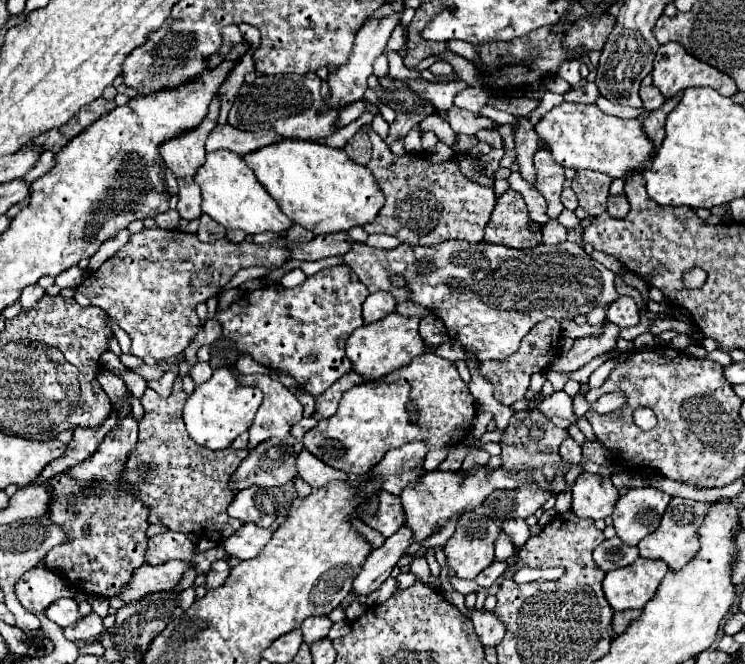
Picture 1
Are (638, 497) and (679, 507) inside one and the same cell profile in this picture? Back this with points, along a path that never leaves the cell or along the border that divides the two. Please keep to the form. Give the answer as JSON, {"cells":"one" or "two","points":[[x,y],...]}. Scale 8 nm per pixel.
{"cells":"two","points":[[637,546],[644,536],[658,529],[662,516],[673,497]]}

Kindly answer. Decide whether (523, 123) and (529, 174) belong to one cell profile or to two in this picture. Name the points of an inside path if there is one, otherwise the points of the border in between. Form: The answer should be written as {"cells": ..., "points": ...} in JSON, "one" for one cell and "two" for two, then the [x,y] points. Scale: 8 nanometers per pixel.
{"cells":"one","points":[[521,149]]}

